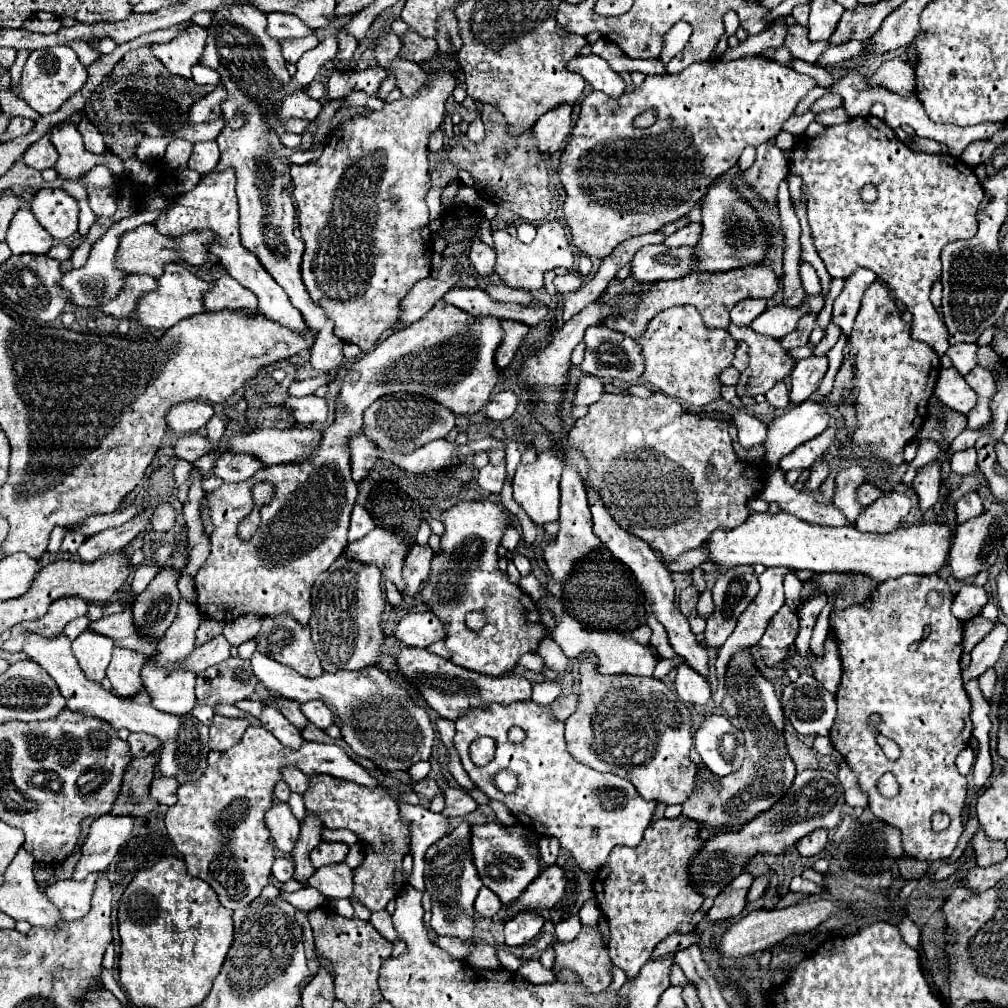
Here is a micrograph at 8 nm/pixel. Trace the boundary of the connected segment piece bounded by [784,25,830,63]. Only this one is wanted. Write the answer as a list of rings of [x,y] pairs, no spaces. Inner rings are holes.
[[[802,25],[788,27],[788,35],[786,35],[786,43],[784,45],[790,49],[790,53],[796,59],[802,59],[802,61],[808,61],[808,63],[818,63],[820,55],[830,47],[828,41],[812,43],[808,39],[808,29],[802,27]]]

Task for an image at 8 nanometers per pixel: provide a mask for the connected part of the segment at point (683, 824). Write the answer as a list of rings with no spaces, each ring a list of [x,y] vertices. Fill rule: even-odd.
[[[680,815],[678,819],[658,819],[650,823],[638,847],[614,847],[612,855],[608,857],[608,863],[594,877],[596,901],[610,925],[610,943],[608,943],[610,959],[616,967],[620,967],[628,975],[628,979],[636,979],[640,969],[652,957],[656,945],[662,943],[668,935],[692,931],[692,915],[700,909],[704,901],[694,891],[688,879],[688,861],[696,853],[696,847],[700,847],[702,843],[698,839],[698,829],[700,829],[698,821],[692,821],[684,815]]]

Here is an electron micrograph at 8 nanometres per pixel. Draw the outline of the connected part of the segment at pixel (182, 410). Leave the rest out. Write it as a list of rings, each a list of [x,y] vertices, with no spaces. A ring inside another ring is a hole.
[[[186,401],[168,411],[166,425],[176,435],[184,435],[204,427],[213,415],[213,408],[204,401]]]

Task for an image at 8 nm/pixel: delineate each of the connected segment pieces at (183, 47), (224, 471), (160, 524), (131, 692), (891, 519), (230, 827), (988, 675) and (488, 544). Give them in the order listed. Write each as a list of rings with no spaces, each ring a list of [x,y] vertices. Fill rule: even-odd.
[[[192,23],[184,31],[180,31],[172,41],[150,45],[150,49],[152,55],[160,59],[170,73],[190,79],[190,67],[198,63],[204,45],[206,45],[206,29]]]
[[[224,451],[216,465],[214,465],[214,477],[220,477],[224,483],[242,483],[244,479],[252,477],[262,463],[256,463],[250,455],[232,455],[232,451]]]
[[[160,503],[154,509],[150,525],[154,531],[170,531],[176,527],[176,511],[170,507],[170,503]]]
[[[114,649],[112,661],[108,667],[108,679],[112,683],[112,691],[122,697],[130,699],[142,689],[140,671],[146,663],[146,657],[132,649]]]
[[[886,491],[872,505],[864,507],[854,527],[858,531],[890,533],[900,527],[900,521],[908,511],[910,511],[910,499],[906,495],[896,491]]]
[[[248,727],[242,739],[224,751],[214,767],[206,767],[204,775],[196,783],[186,783],[178,789],[178,801],[168,809],[164,819],[174,847],[186,861],[188,873],[204,879],[216,891],[226,909],[236,911],[246,907],[268,885],[270,867],[274,863],[274,843],[264,825],[264,813],[272,801],[274,785],[280,781],[278,771],[284,765],[296,765],[306,775],[324,773],[370,789],[382,789],[392,795],[400,807],[400,819],[408,823],[408,853],[414,859],[410,885],[424,889],[424,853],[448,831],[448,819],[442,813],[432,813],[422,805],[410,805],[402,799],[402,791],[382,785],[380,779],[352,761],[338,745],[304,741],[296,751],[284,747],[264,727]]]
[[[988,669],[984,675],[978,677],[978,681],[980,681],[980,691],[982,691],[984,699],[990,701],[992,695],[994,695],[994,689],[996,689],[996,681],[998,681],[996,671],[994,669]]]
[[[458,501],[450,509],[442,511],[438,517],[444,525],[444,533],[440,537],[440,551],[434,553],[430,575],[424,583],[424,589],[420,591],[422,601],[430,607],[430,613],[436,615],[442,625],[446,627],[446,649],[450,653],[450,661],[454,665],[460,665],[464,669],[500,677],[514,671],[518,665],[518,659],[524,653],[536,653],[542,639],[546,637],[546,627],[540,621],[540,613],[536,609],[536,603],[530,595],[526,595],[518,585],[514,585],[506,573],[498,567],[498,545],[500,537],[504,533],[504,527],[508,525],[508,517],[504,509],[490,501]],[[472,611],[480,611],[486,617],[486,625],[478,631],[472,631],[466,627],[466,615]]]

